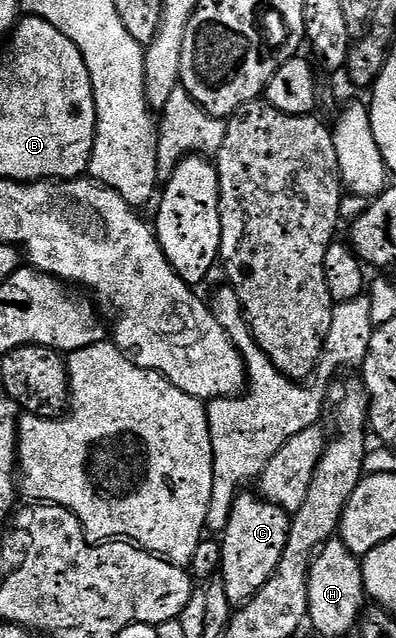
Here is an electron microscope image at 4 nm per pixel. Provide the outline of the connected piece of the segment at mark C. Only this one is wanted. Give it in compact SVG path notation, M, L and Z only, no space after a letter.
M237 495L228 524L222 533L222 562L219 575L224 578L226 594L233 606L239 606L258 594L262 586L274 574L278 562L282 558L282 550L286 550L286 538L290 523L289 513L276 504L269 504L259 495Z

